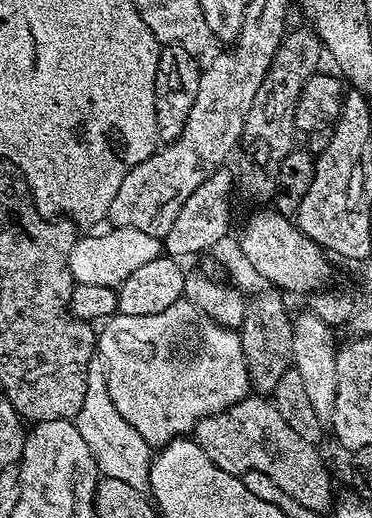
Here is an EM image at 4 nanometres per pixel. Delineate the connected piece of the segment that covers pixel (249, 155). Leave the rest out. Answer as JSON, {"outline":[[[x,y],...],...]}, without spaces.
{"outline":[[[306,24],[300,26],[300,30],[291,28],[283,35],[283,43],[273,56],[269,72],[265,80],[261,80],[261,88],[257,88],[257,96],[253,96],[249,112],[243,115],[237,170],[239,174],[243,173],[243,190],[251,198],[274,199],[281,160],[285,160],[285,156],[289,156],[296,145],[295,109],[301,96],[301,88],[320,69],[319,57],[324,57],[325,54],[323,42],[315,31]]]}

